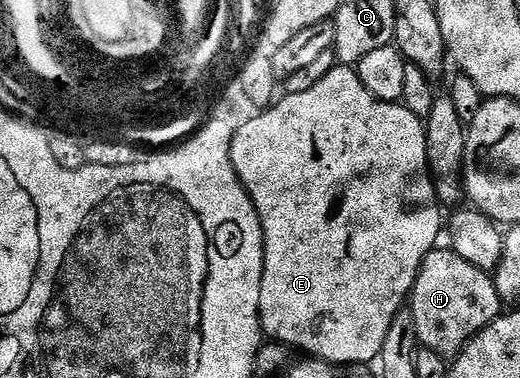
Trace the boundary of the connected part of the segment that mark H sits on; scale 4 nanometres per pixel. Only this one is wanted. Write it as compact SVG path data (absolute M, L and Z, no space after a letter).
M435 249L423 261L408 300L408 309L416 317L416 333L421 346L436 349L447 357L458 352L503 314L504 304L491 272L481 271L453 249Z

